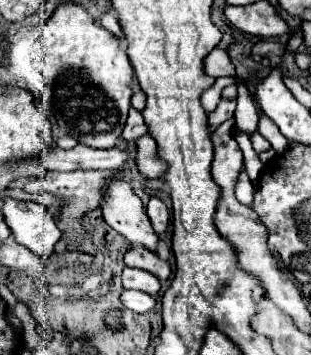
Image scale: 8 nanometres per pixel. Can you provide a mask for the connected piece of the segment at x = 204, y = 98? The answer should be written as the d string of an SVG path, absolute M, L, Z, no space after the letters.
M220 77L220 79L216 79L216 81L214 81L214 85L212 85L212 87L208 87L208 89L200 95L202 107L204 107L208 113L210 113L210 111L214 111L214 109L216 109L216 105L220 103L220 93L222 93L222 89L224 89L226 85L234 85L234 81L232 81L230 77Z

